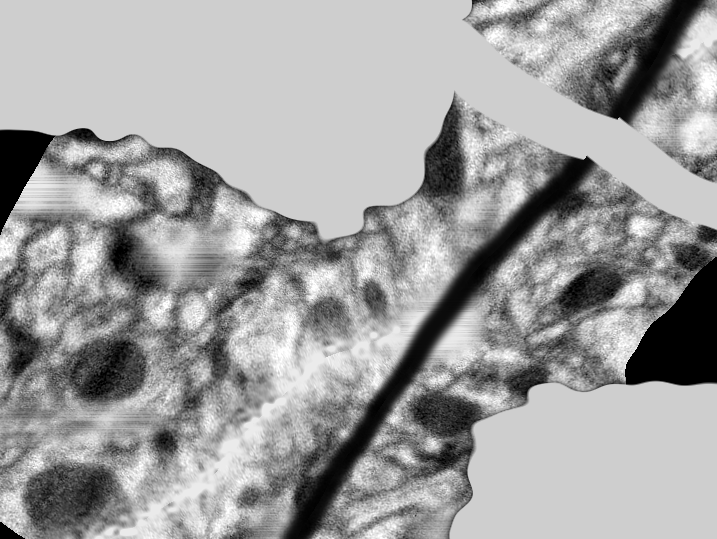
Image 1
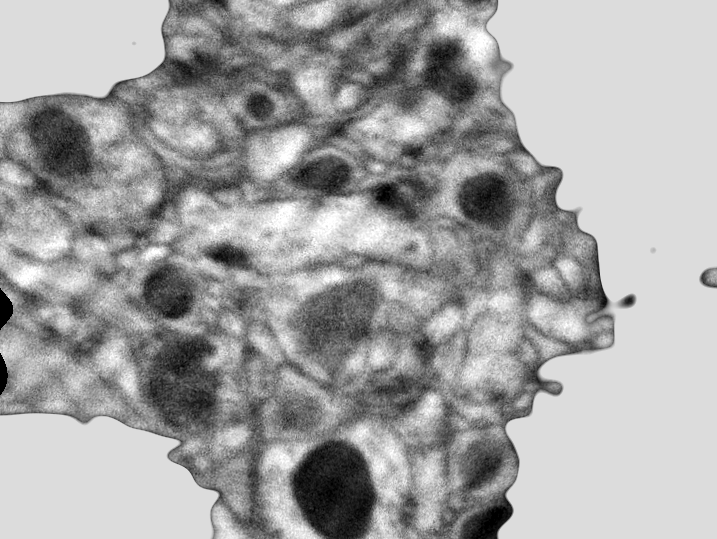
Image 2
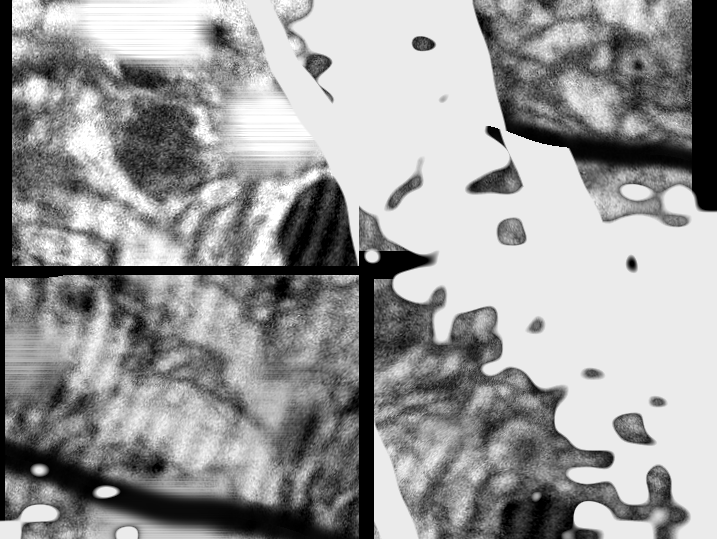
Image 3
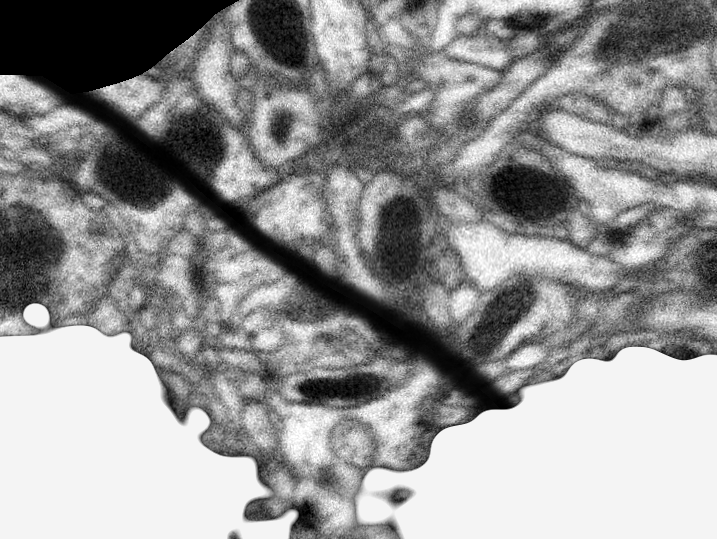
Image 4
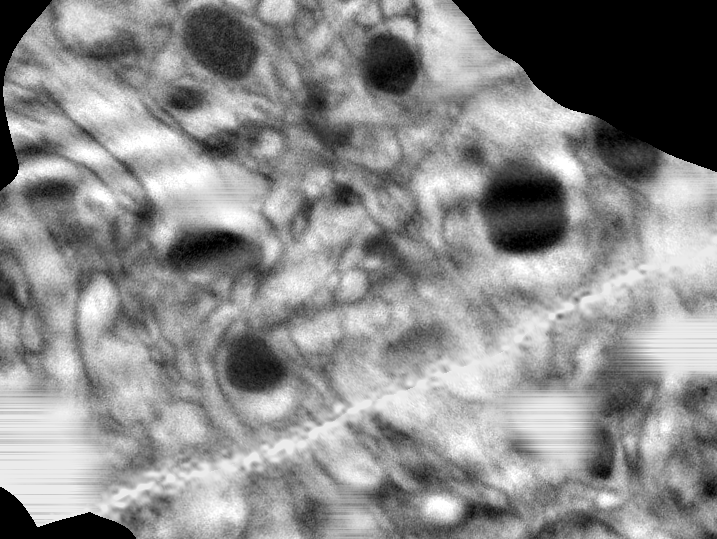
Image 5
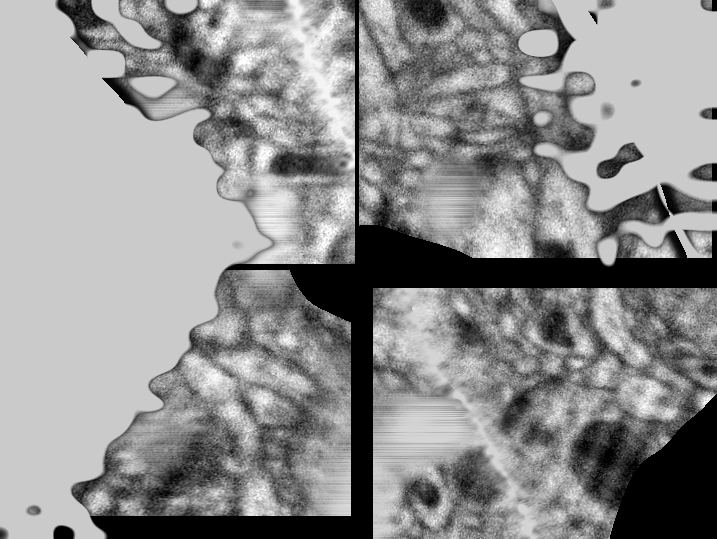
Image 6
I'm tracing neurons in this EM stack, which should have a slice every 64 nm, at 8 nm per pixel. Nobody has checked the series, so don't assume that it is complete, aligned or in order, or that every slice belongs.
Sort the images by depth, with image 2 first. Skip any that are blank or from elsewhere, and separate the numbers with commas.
2, 3, 5, 6, 1, 4

